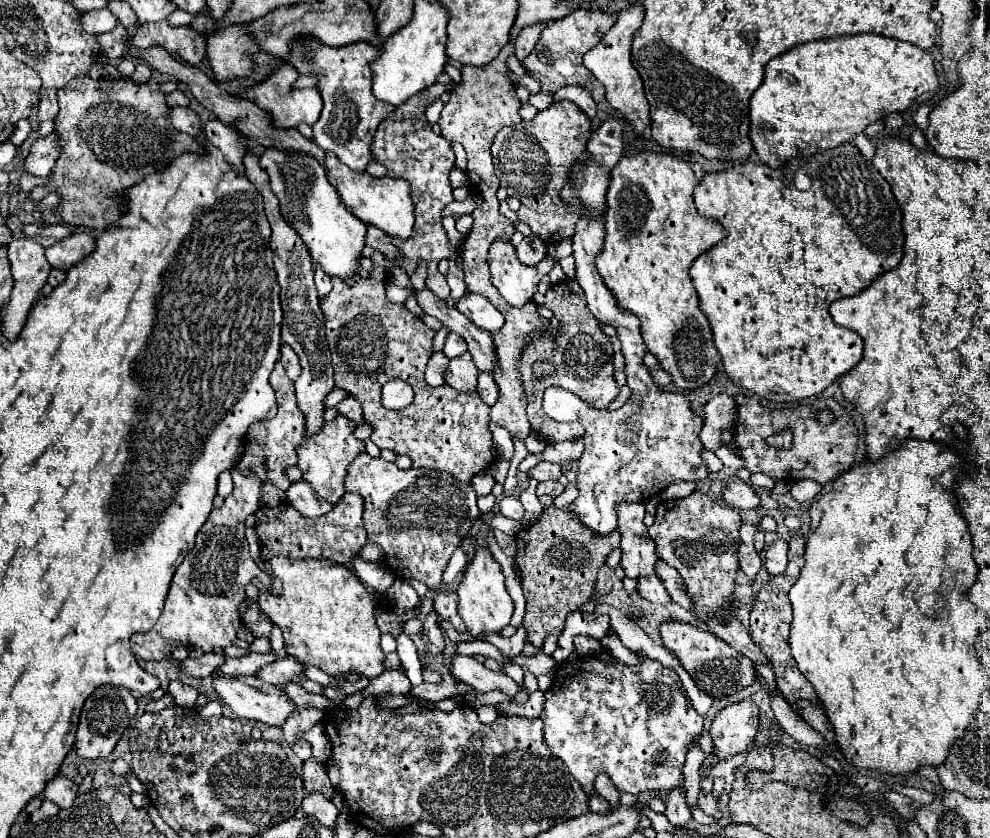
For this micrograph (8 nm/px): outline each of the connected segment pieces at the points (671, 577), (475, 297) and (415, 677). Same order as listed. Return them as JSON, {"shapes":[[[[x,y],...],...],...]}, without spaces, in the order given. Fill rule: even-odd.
{"shapes":[[[[658,561],[656,563],[656,575],[664,581],[664,585],[666,585],[666,589],[668,589],[674,603],[684,607],[686,611],[694,609],[694,605],[690,605],[690,597],[686,597],[686,587],[682,585],[682,577],[678,577],[674,567],[670,567],[664,561]]],[[[464,293],[464,297],[456,303],[456,309],[486,331],[496,331],[504,325],[504,315],[490,301],[486,301],[482,293]]],[[[400,633],[396,641],[398,641],[396,653],[398,653],[400,661],[402,661],[402,667],[404,667],[406,675],[408,675],[408,679],[410,679],[410,683],[412,685],[422,683],[422,663],[418,659],[418,651],[416,651],[414,643],[410,641],[410,637],[406,633]]]]}

